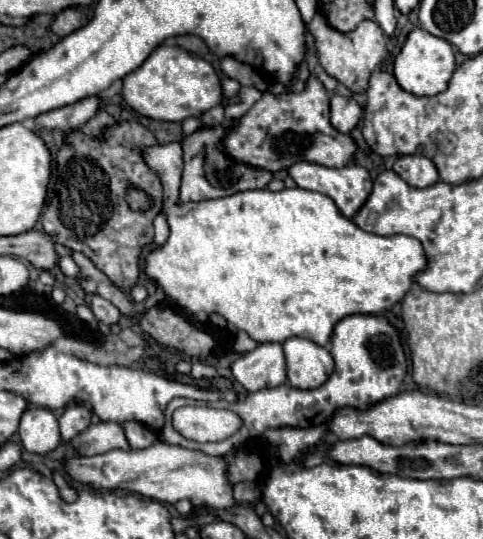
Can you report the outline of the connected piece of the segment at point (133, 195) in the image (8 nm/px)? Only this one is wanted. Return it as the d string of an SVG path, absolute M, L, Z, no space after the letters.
M130 189L128 195L126 195L126 199L128 199L128 203L130 203L132 209L142 211L142 209L148 209L148 207L150 207L150 199L148 199L148 195L142 193L142 191L138 191L138 189Z

